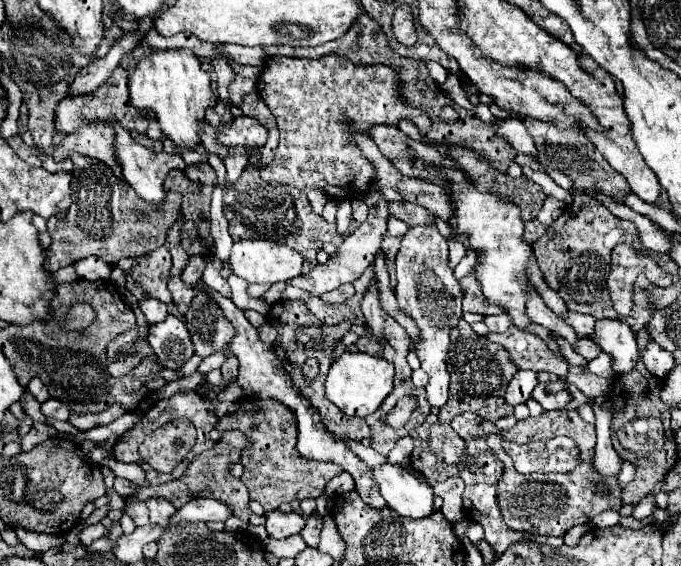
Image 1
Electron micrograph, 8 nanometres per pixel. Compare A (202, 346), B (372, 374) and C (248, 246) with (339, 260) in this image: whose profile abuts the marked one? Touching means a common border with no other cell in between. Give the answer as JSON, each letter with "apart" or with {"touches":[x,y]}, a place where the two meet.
{"A":"apart","B":"apart","C":{"touches":[292,277]}}

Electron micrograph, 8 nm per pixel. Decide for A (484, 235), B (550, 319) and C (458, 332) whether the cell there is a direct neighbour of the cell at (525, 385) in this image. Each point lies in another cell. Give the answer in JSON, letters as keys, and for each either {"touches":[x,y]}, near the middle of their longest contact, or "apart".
{"A":"apart","B":"apart","C":{"touches":[506,388]}}

